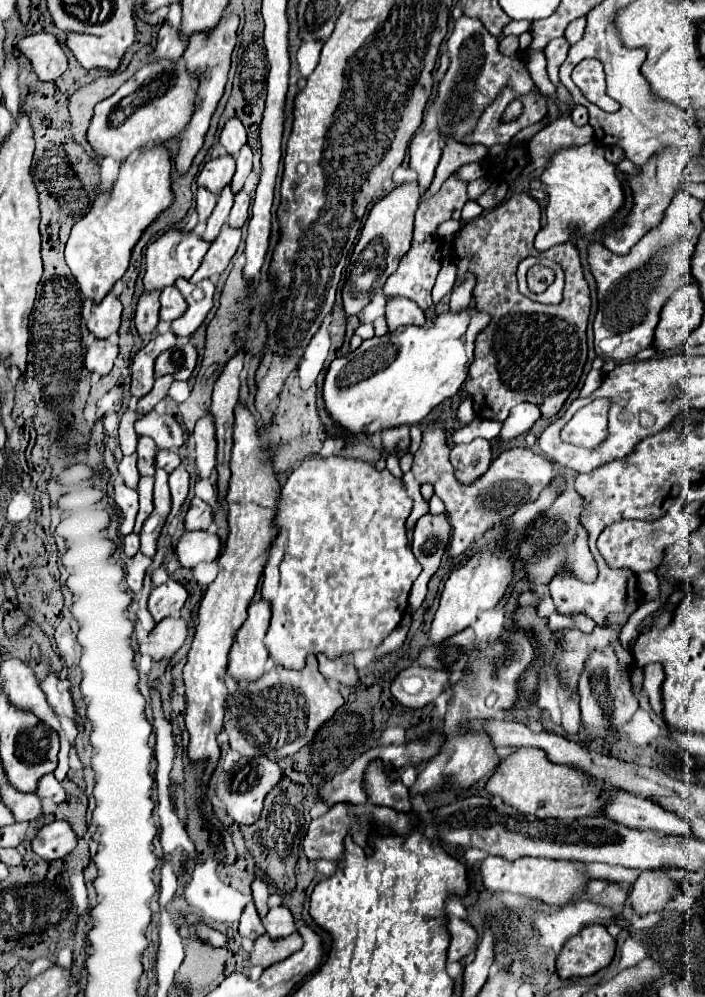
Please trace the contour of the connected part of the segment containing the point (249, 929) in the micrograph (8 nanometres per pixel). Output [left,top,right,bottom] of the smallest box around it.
[240,902,266,940]

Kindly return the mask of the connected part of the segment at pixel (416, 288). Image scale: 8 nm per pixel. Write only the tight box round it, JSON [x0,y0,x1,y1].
[384,176,468,310]

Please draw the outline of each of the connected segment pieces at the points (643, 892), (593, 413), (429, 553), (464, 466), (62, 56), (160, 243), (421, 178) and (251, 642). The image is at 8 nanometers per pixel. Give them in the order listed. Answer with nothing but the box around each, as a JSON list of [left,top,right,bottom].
[[630,870,678,914],[562,400,608,446],[410,514,452,610],[450,438,492,484],[18,32,68,82],[144,230,210,292],[410,130,440,192],[228,598,272,682]]

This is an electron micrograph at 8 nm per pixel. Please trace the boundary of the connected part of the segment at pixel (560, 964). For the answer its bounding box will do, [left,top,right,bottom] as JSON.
[556,924,614,980]

